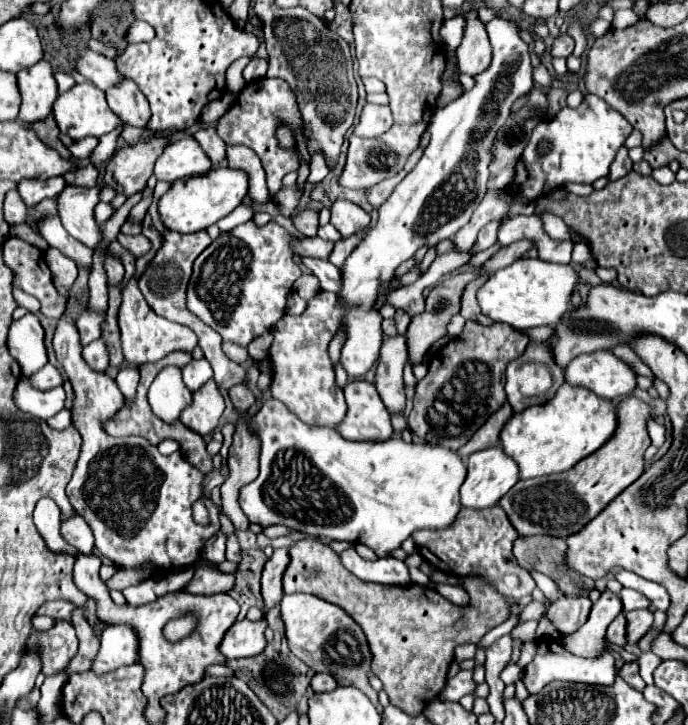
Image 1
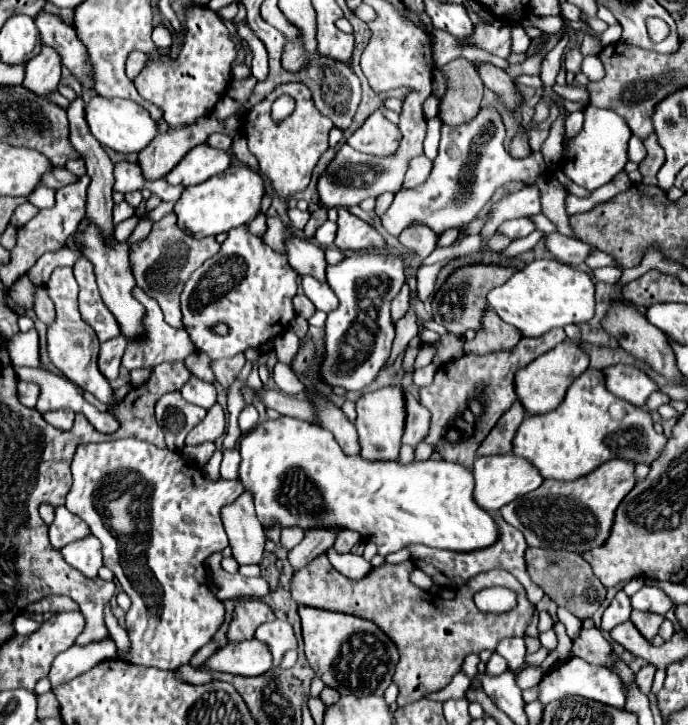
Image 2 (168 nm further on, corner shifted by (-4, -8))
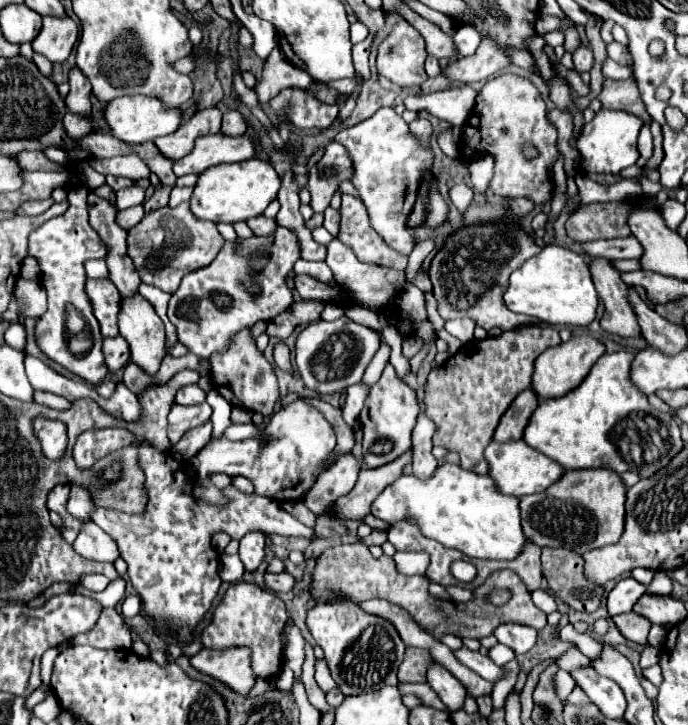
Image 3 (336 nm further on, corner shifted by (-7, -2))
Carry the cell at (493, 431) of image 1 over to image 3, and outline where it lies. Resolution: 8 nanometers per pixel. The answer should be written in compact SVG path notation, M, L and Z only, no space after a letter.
M532 388L524 390L518 394L518 398L514 400L514 404L510 404L510 408L506 410L506 414L502 416L498 428L496 428L496 434L494 434L494 440L498 442L510 442L510 440L520 440L522 438L522 432L532 416L532 412L536 410L538 406L538 396Z

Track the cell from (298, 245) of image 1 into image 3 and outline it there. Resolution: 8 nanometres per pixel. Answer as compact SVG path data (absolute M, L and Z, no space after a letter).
M264 216L250 218L250 220L246 220L246 224L258 236L268 236L268 234L274 234L274 230L276 230L276 220L270 220L270 218L264 218Z

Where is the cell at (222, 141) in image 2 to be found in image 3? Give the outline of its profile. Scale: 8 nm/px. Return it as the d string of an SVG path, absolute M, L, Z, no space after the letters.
M228 110L222 116L222 132L226 136L240 136L248 130L248 124L244 120L244 116L238 110Z

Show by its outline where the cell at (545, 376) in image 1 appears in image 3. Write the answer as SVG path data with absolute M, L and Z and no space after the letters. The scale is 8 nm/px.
M574 336L568 342L562 342L554 348L548 348L542 356L538 356L534 364L534 376L532 376L532 388L540 398L558 398L574 390L582 384L582 380L588 376L594 362L606 352L604 344L592 336Z

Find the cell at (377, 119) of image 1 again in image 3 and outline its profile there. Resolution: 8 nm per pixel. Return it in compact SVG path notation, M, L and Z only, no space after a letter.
M380 108L368 120L340 130L334 140L348 150L354 164L354 176L350 182L356 186L360 200L364 200L364 206L368 208L372 228L390 248L410 256L414 242L406 222L418 198L422 174L432 170L434 154L418 144L416 136L410 132L402 116L394 112L394 108Z

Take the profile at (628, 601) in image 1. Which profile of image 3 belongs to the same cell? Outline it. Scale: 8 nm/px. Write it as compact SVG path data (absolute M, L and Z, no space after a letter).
M658 572L652 580L652 584L648 586L648 594L670 594L670 592L672 592L670 578L666 578L662 572Z

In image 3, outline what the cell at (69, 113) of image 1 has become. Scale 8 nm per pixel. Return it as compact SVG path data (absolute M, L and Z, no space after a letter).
M122 96L112 100L106 106L106 124L112 130L112 134L128 144L144 144L158 136L166 136L174 130L178 130L182 122L182 108L172 108L162 104L156 96Z

